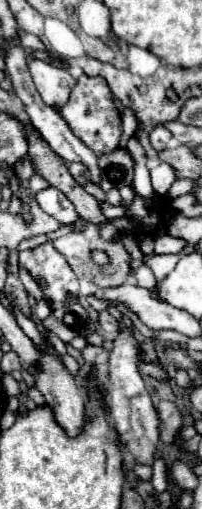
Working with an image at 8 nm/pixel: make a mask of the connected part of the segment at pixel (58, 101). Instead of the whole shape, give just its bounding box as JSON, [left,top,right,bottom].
[27,59,75,109]

